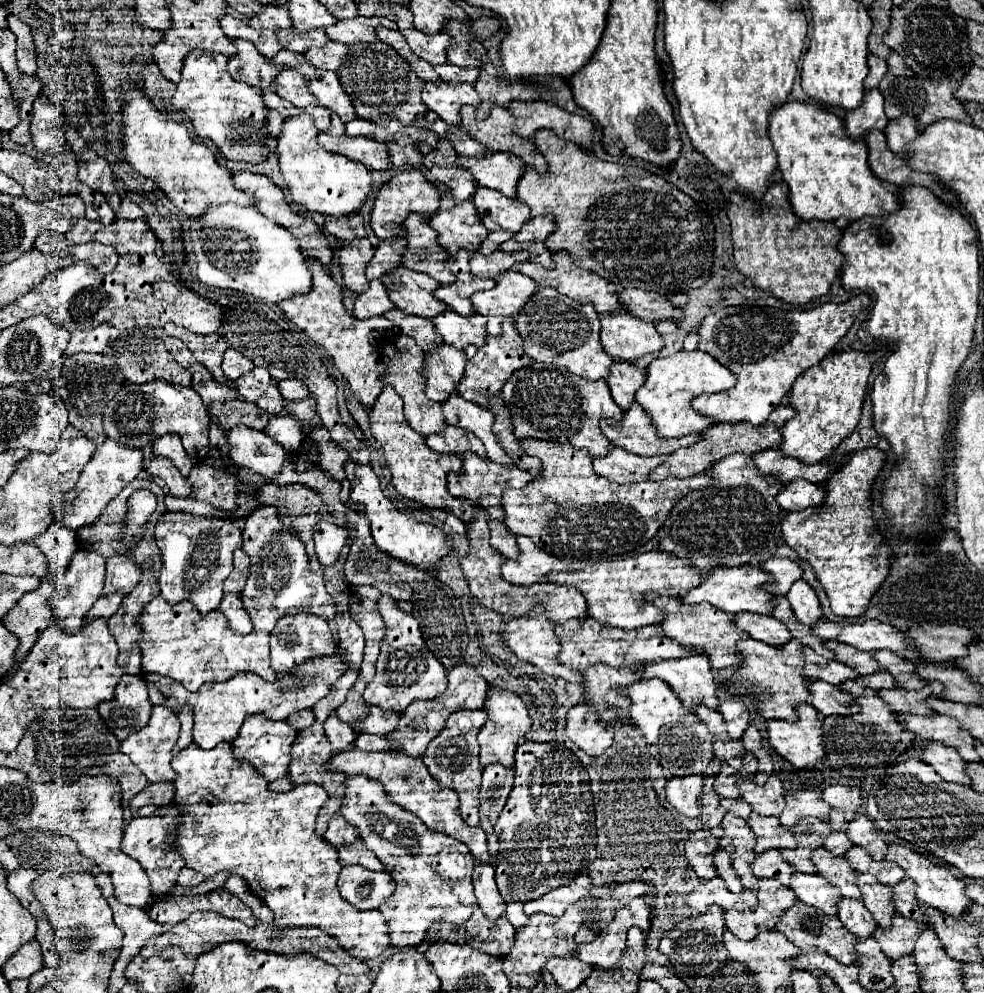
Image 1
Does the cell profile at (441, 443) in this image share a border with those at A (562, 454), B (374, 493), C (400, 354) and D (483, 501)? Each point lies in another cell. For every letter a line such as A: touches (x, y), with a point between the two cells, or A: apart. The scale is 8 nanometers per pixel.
A: apart
B: apart
C: touches (437, 432)
D: touches (474, 453)

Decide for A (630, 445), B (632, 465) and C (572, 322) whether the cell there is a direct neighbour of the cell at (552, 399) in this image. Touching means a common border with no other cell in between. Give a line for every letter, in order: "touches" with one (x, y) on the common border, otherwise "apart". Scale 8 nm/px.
A: touches (609, 419)
B: touches (605, 455)
C: touches (569, 371)

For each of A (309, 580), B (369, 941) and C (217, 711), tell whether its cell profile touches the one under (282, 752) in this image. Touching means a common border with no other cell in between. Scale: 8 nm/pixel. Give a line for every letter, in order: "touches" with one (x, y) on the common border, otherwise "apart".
A: apart
B: touches (247, 763)
C: touches (254, 714)

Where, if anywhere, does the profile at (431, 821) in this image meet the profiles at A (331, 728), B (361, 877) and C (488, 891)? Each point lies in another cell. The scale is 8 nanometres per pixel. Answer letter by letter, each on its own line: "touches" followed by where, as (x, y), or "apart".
A: touches (342, 750)
B: apart
C: touches (486, 863)

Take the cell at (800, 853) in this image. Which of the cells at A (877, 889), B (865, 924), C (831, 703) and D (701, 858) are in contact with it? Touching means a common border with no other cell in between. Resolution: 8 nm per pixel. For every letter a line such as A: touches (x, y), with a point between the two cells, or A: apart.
A: apart
B: apart
C: apart
D: apart

